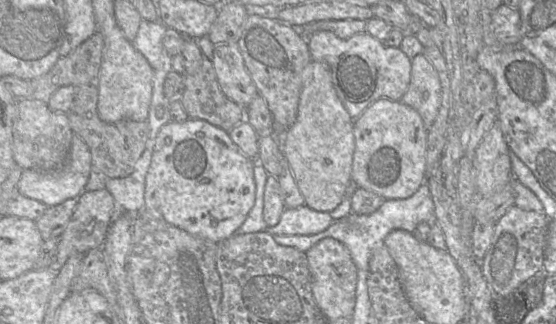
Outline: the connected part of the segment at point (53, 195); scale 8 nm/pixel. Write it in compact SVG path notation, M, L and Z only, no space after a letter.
M73 136L66 164L57 171L42 172L32 169L23 170L18 182L18 192L25 197L37 200L47 207L58 205L68 199L78 198L85 191L92 168L91 153L87 144L78 136Z

